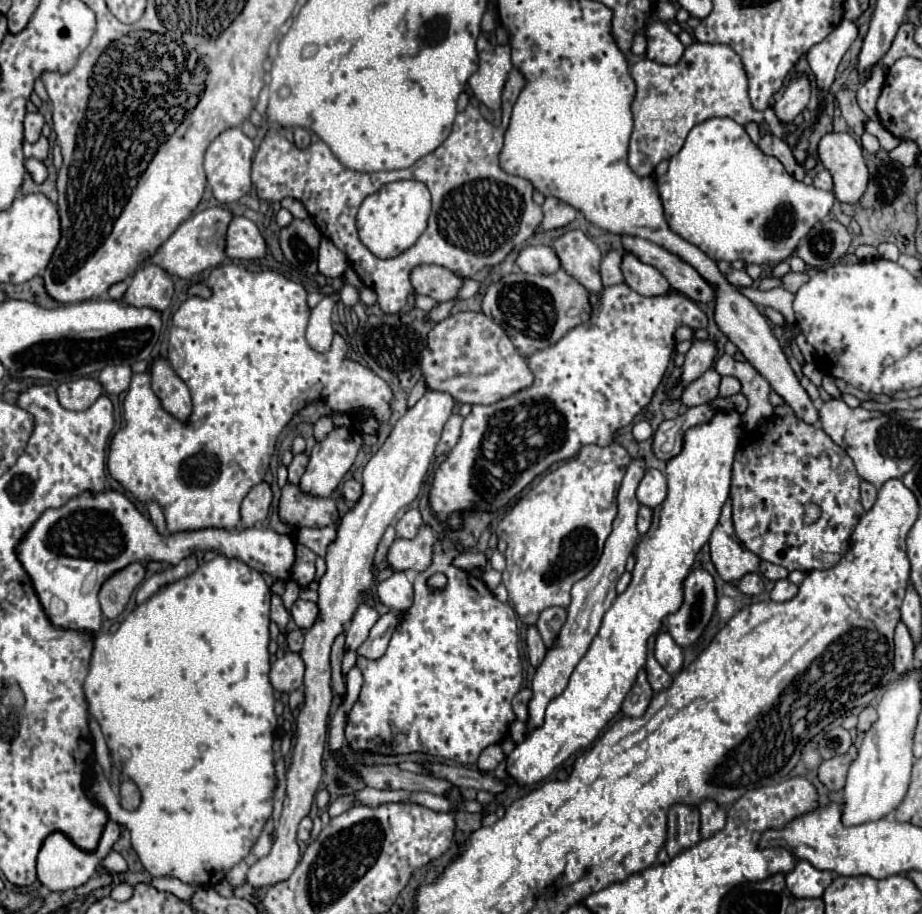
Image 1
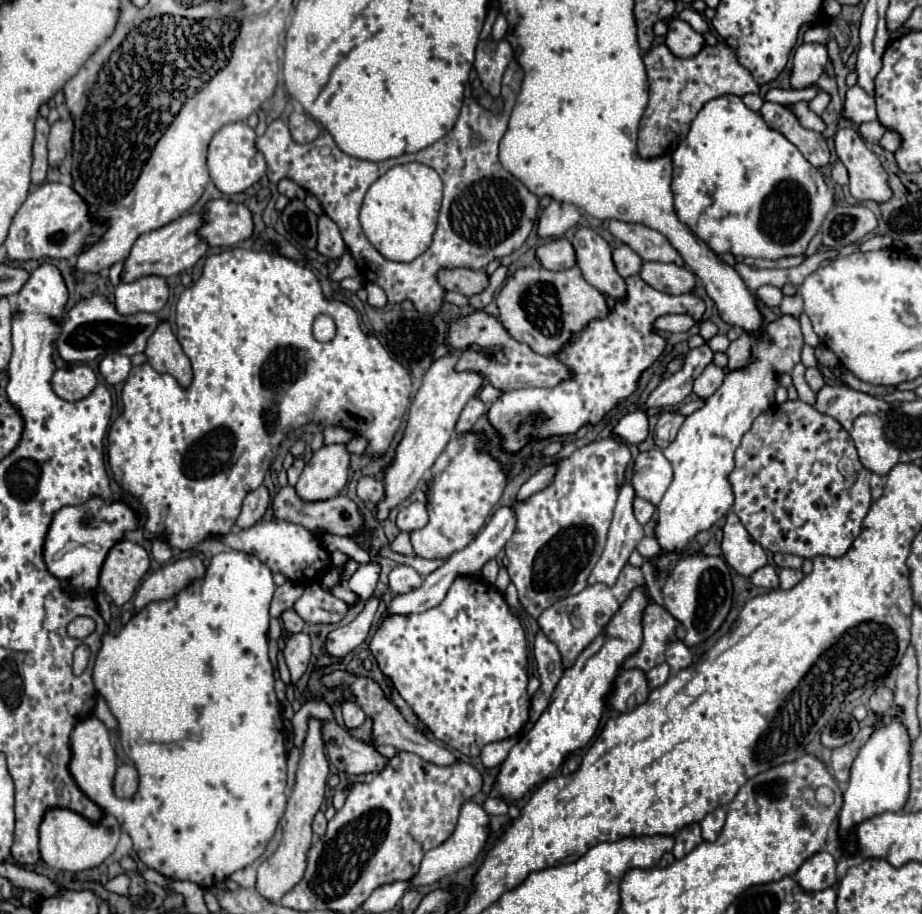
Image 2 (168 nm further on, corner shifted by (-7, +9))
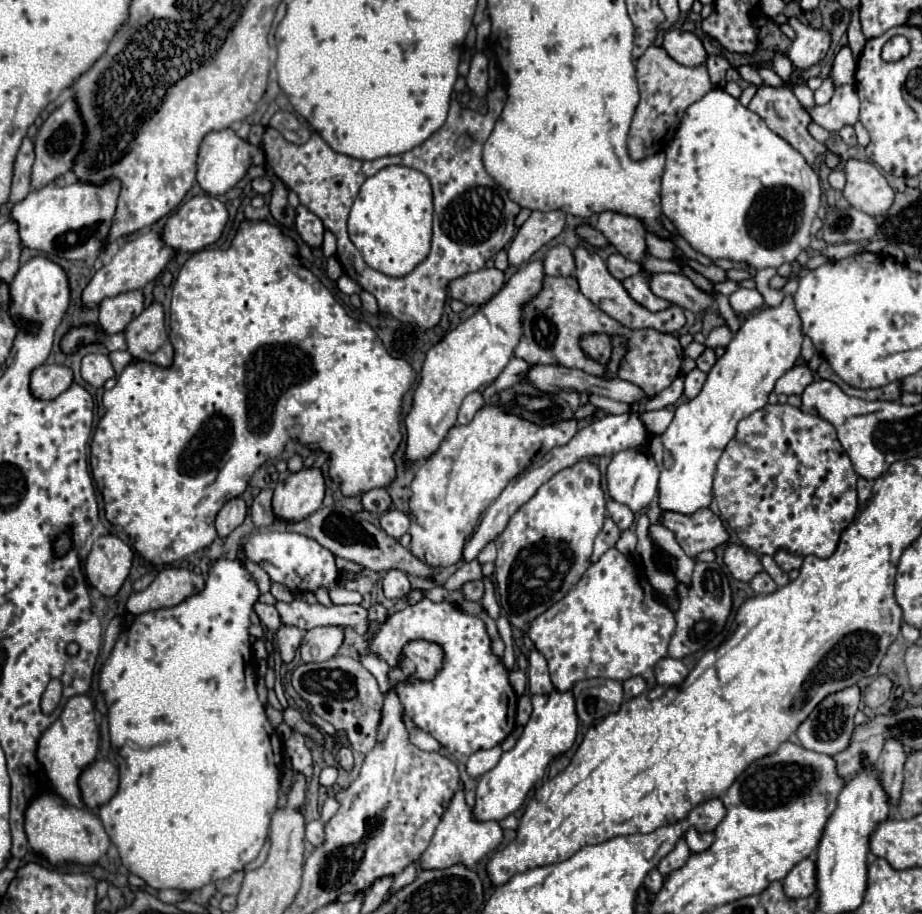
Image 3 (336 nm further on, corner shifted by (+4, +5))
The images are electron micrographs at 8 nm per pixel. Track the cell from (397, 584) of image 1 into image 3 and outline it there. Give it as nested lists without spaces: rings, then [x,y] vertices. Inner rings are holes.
[[[389,570],[383,578],[383,592],[387,598],[403,598],[411,592],[411,584],[405,572]]]

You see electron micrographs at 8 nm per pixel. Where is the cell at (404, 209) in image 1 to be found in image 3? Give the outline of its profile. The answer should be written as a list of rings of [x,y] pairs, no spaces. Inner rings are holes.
[[[387,166],[367,178],[352,205],[347,229],[363,260],[385,276],[407,276],[431,248],[433,196],[429,178],[407,166]]]

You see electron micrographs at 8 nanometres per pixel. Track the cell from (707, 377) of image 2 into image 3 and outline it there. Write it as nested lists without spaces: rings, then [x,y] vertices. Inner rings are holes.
[[[699,368],[691,370],[689,374],[685,374],[685,396],[687,396],[689,400],[695,398],[695,396],[701,392],[705,380],[707,380],[707,374],[701,372]]]

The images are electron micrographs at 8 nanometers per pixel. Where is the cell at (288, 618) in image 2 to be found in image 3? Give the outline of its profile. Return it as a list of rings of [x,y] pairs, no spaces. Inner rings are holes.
[[[255,602],[253,610],[257,612],[257,616],[259,616],[259,620],[261,620],[263,626],[267,626],[271,632],[277,632],[277,628],[281,626],[281,618],[277,616],[277,610],[275,610],[273,606],[269,606],[269,604],[261,604],[261,602]]]

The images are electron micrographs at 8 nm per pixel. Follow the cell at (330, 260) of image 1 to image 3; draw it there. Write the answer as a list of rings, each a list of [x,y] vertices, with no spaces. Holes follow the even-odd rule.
[[[297,206],[295,208],[295,228],[299,232],[299,236],[303,238],[303,242],[307,242],[309,246],[321,246],[323,242],[323,232],[325,232],[325,226],[321,224],[321,220],[309,212],[305,206]]]

